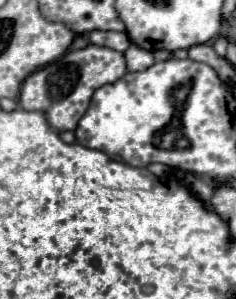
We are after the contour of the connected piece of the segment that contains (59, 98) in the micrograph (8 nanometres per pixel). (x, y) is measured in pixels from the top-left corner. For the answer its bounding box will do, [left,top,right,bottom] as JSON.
[20,44,126,132]

